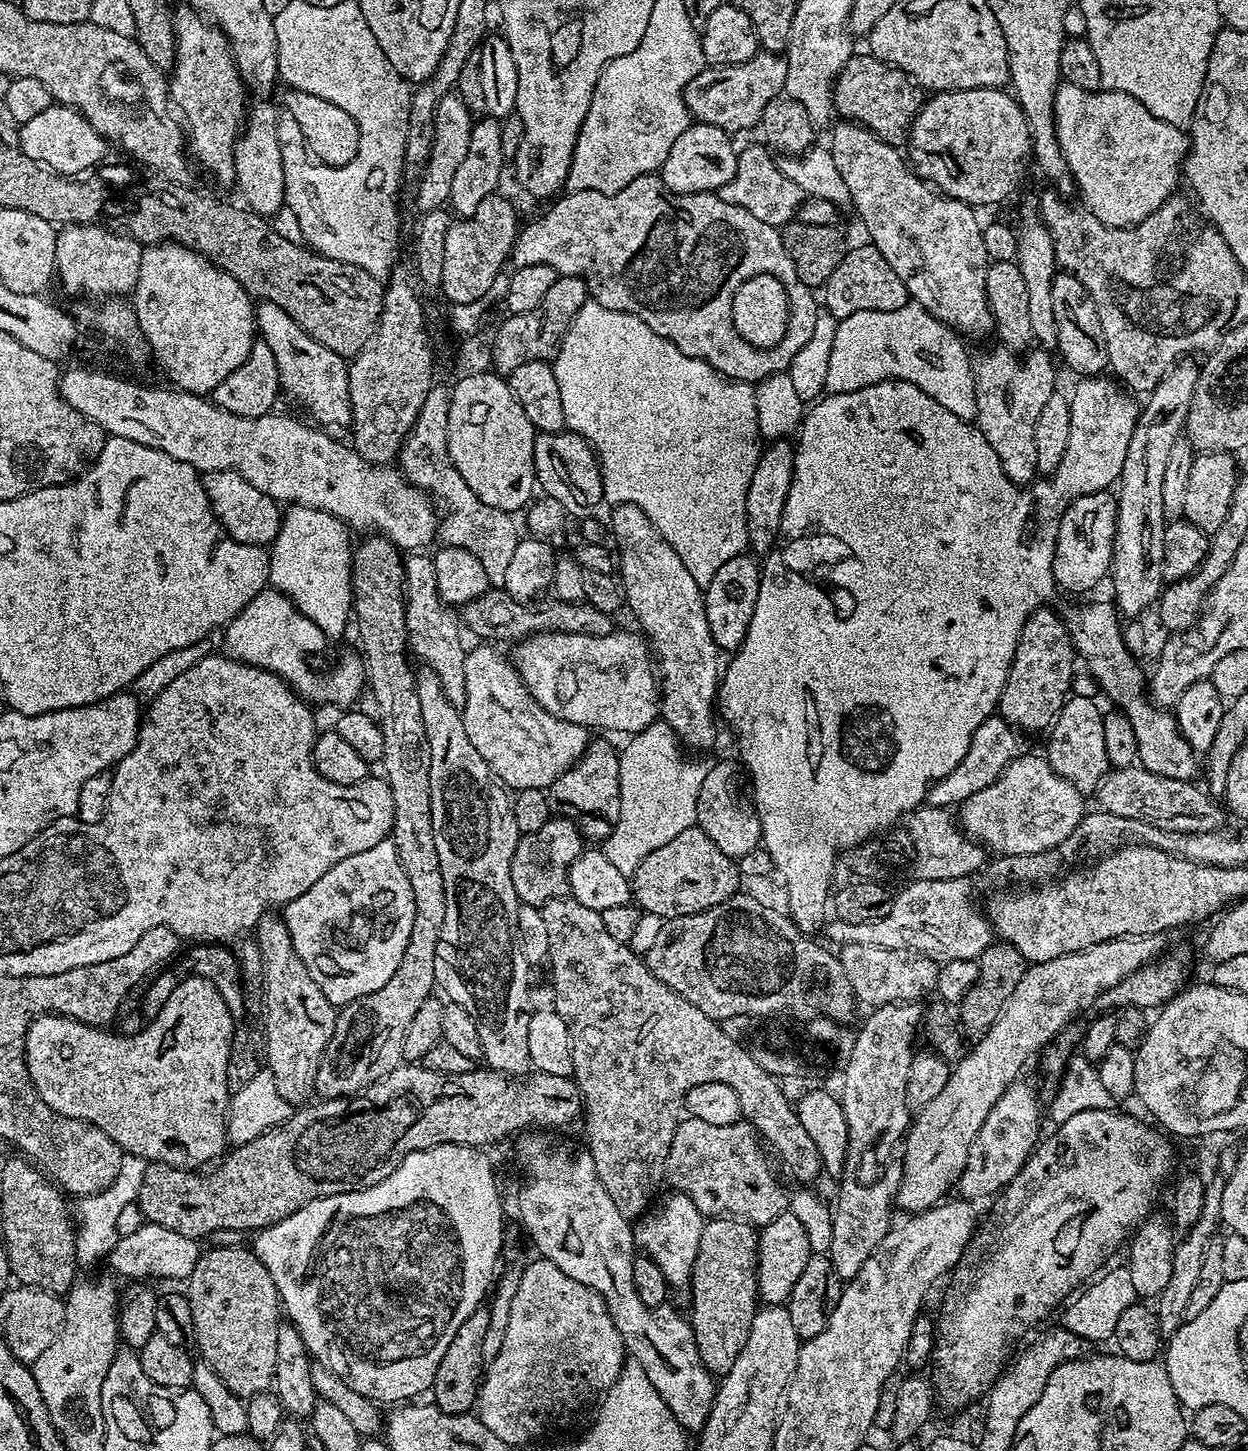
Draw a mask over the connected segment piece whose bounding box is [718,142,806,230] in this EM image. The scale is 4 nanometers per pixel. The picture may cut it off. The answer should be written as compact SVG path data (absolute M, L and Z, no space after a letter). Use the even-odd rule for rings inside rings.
M757 142L749 148L741 147L736 153L734 178L718 189L718 194L722 202L742 206L742 210L750 210L758 222L766 222L770 227L780 230L785 224L796 220L796 212L806 197L798 186L794 186L794 182L790 182L790 178L782 174L779 163L772 159L773 153L763 143Z

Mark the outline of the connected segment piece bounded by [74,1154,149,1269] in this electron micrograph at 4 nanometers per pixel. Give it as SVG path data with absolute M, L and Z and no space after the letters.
M124 1155L122 1167L118 1170L118 1178L106 1186L106 1190L95 1192L89 1196L79 1197L74 1208L74 1224L76 1227L76 1263L81 1269L92 1268L96 1263L107 1261L114 1246L120 1240L118 1234L118 1214L122 1206L129 1202L137 1202L142 1190L142 1178L146 1174L149 1161L141 1156Z

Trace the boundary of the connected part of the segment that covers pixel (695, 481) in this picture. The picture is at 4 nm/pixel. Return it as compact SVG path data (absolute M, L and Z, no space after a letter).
M594 302L586 303L582 306L582 310L578 310L578 314L574 318L574 322L570 326L570 330L566 334L566 338L560 347L560 353L556 355L554 361L556 377L558 378L558 390L562 390L562 410L564 411L564 423L567 431L576 432L585 440L592 449L596 451L596 456L600 460L600 473L602 474L602 482L604 483L604 500L609 505L633 504L638 506L646 514L646 518L650 518L652 525L658 530L660 537L678 554L678 558L682 558L682 562L686 564L686 570L690 570L690 574L694 574L694 582L698 582L701 586L707 586L710 578L714 578L714 574L718 574L718 569L725 563L730 562L730 558L741 555L748 548L748 535L746 534L746 490L750 490L750 478L754 478L754 466L758 466L758 458L760 456L720 456L720 432L716 432L716 378L720 373L715 372L705 360L698 358L690 358L686 354L682 354L682 350L678 350L678 346L674 346L666 338L662 338L658 334L654 334L654 330L650 330L650 326L646 326L646 322L642 322L637 316L631 316L625 312L618 310L606 310L606 306L598 306Z

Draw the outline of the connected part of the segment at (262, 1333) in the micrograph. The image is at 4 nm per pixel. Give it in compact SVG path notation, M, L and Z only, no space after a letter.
M251 1247L201 1251L186 1281L186 1295L190 1314L194 1314L194 1344L200 1347L199 1355L241 1398L269 1391L276 1375L282 1305L274 1278L255 1251Z

